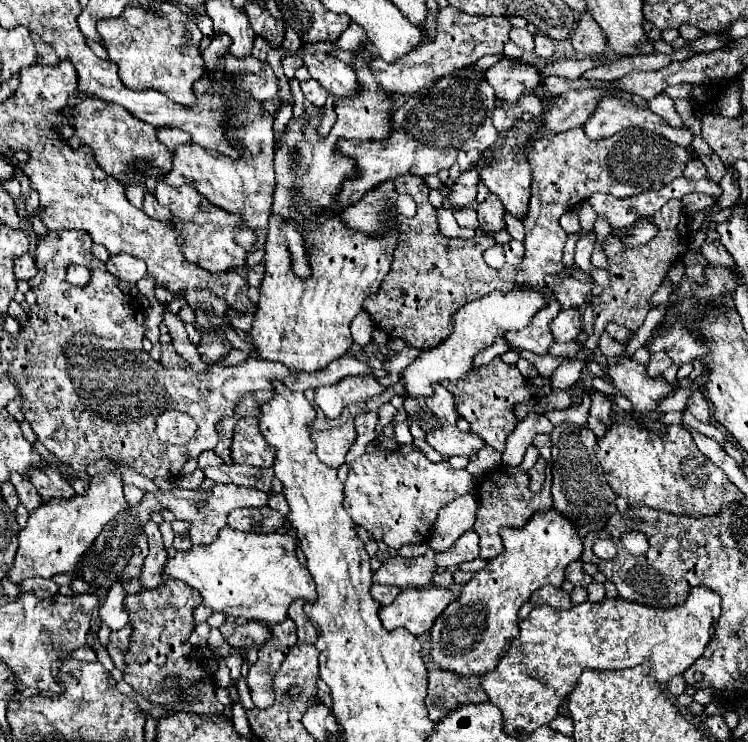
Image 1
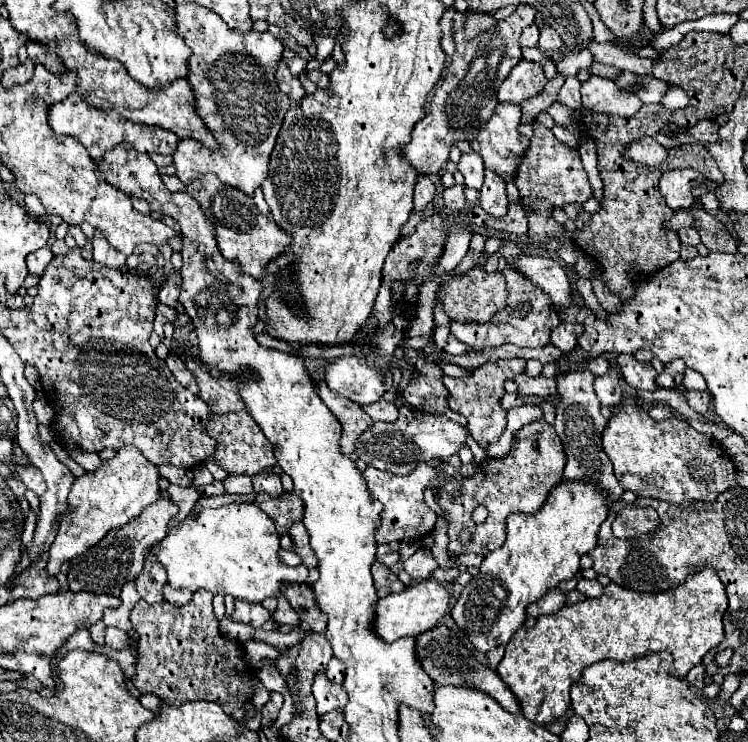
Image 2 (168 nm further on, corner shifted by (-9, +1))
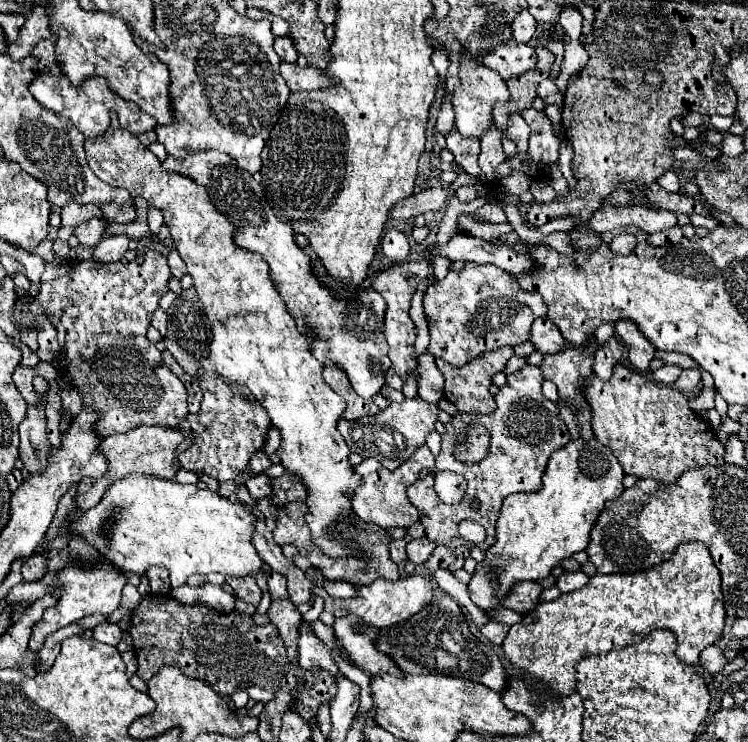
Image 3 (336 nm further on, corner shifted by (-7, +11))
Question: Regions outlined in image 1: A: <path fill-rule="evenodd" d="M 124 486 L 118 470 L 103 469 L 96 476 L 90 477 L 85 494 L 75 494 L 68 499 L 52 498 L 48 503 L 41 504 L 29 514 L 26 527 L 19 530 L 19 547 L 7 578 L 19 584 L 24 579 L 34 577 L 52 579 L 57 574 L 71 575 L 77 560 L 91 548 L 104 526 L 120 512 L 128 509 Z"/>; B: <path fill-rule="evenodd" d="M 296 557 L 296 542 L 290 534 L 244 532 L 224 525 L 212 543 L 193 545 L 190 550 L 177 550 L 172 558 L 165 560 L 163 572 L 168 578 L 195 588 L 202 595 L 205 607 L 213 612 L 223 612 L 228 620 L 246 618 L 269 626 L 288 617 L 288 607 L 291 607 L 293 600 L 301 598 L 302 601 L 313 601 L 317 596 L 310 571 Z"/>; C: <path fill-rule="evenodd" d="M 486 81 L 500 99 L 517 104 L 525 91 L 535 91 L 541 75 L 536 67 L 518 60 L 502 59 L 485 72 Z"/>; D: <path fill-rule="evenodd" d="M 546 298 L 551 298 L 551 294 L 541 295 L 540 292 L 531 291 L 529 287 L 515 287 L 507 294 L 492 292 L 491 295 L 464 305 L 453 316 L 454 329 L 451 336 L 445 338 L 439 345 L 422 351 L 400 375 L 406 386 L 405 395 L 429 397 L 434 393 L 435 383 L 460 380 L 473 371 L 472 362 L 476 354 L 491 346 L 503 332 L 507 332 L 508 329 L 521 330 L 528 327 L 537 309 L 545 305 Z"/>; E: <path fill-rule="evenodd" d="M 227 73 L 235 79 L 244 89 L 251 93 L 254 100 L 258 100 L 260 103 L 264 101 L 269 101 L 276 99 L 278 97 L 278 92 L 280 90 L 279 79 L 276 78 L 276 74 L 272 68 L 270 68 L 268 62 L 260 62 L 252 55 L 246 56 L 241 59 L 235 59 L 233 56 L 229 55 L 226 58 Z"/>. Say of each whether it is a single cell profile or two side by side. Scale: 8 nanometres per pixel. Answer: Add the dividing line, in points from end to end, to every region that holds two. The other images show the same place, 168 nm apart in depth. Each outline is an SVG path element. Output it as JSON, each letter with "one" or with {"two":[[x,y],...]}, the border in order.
{"A":"one","B":"one","C":"one","D":"one","E":"one"}

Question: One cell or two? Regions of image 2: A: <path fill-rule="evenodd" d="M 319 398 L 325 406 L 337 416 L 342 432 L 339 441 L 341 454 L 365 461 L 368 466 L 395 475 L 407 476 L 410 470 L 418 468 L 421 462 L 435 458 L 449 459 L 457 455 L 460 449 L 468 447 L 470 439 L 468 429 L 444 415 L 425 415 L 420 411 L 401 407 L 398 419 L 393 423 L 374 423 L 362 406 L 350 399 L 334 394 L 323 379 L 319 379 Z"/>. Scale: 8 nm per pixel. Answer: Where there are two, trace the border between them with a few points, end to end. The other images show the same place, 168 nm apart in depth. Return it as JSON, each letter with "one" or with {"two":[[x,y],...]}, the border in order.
{"A":{"two":[[374,423],[355,442],[353,456]]}}

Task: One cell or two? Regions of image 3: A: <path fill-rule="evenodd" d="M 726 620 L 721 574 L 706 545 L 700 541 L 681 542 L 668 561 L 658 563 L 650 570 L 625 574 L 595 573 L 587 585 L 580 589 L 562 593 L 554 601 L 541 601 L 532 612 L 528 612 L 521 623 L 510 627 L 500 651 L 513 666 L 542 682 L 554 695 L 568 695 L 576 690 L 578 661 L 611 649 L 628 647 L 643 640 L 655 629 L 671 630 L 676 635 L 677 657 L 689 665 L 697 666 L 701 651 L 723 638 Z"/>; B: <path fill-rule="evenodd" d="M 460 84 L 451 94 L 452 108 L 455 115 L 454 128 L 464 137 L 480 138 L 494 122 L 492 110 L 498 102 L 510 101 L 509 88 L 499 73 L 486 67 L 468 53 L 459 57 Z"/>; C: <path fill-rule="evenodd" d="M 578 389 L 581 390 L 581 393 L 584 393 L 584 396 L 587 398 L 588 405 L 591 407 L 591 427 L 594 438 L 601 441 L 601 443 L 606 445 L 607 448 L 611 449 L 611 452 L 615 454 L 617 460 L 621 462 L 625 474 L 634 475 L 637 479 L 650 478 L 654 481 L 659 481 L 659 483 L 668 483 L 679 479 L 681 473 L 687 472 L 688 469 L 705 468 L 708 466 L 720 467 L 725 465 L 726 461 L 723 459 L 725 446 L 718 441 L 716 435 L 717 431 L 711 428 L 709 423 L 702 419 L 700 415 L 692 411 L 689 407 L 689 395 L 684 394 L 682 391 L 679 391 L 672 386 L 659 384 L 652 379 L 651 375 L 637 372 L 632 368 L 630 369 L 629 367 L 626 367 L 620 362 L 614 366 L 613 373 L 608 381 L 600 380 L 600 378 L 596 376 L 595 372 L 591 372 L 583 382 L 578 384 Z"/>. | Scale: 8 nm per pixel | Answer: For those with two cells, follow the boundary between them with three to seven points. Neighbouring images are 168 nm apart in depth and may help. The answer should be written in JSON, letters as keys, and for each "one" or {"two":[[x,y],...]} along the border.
{"A":"one","B":"one","C":"one"}

